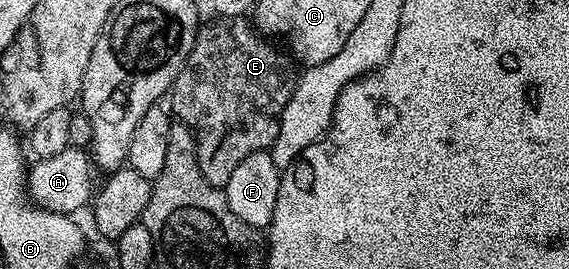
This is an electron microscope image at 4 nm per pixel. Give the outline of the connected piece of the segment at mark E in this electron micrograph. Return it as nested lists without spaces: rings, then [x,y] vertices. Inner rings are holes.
[[[246,17],[213,20],[199,28],[192,51],[174,80],[172,98],[176,117],[178,112],[177,120],[194,132],[194,139],[198,143],[198,162],[204,179],[212,187],[225,190],[228,179],[232,179],[232,171],[236,171],[243,159],[248,159],[248,155],[253,153],[269,150],[273,145],[278,134],[282,108],[290,98],[292,61],[281,48],[278,50],[273,45],[273,40],[260,35]]]

